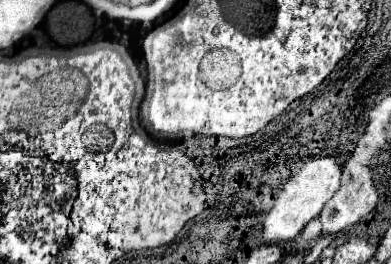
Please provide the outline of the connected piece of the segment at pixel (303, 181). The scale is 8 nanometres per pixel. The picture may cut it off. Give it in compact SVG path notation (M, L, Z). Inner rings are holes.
M319 157L303 165L303 169L285 183L273 209L267 213L263 239L271 243L281 243L281 241L291 241L293 237L297 237L303 231L303 227L321 213L323 205L341 187L341 171L343 167L337 163L335 157Z

